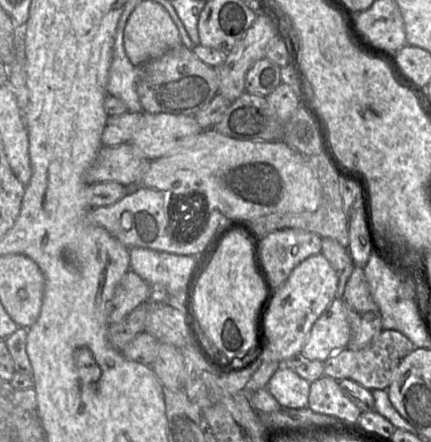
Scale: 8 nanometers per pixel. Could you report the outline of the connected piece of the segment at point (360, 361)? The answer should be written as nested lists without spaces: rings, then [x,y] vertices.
[[[383,329],[368,347],[354,351],[348,348],[337,351],[324,362],[324,375],[336,380],[351,379],[369,390],[387,390],[400,361],[415,349],[401,332]]]

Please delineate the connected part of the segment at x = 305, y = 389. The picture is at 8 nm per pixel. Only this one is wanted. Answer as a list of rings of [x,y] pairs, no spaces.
[[[281,365],[266,388],[281,406],[298,409],[308,407],[310,384],[291,365]]]

